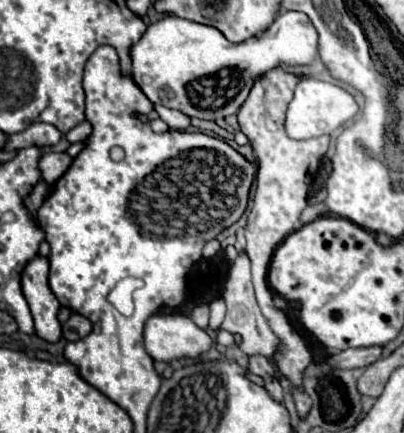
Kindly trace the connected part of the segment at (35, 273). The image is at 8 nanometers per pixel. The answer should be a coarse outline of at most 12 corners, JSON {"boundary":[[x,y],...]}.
{"boundary":[[34,257],[22,273],[36,335],[62,337],[60,301],[48,287],[48,259]]}

